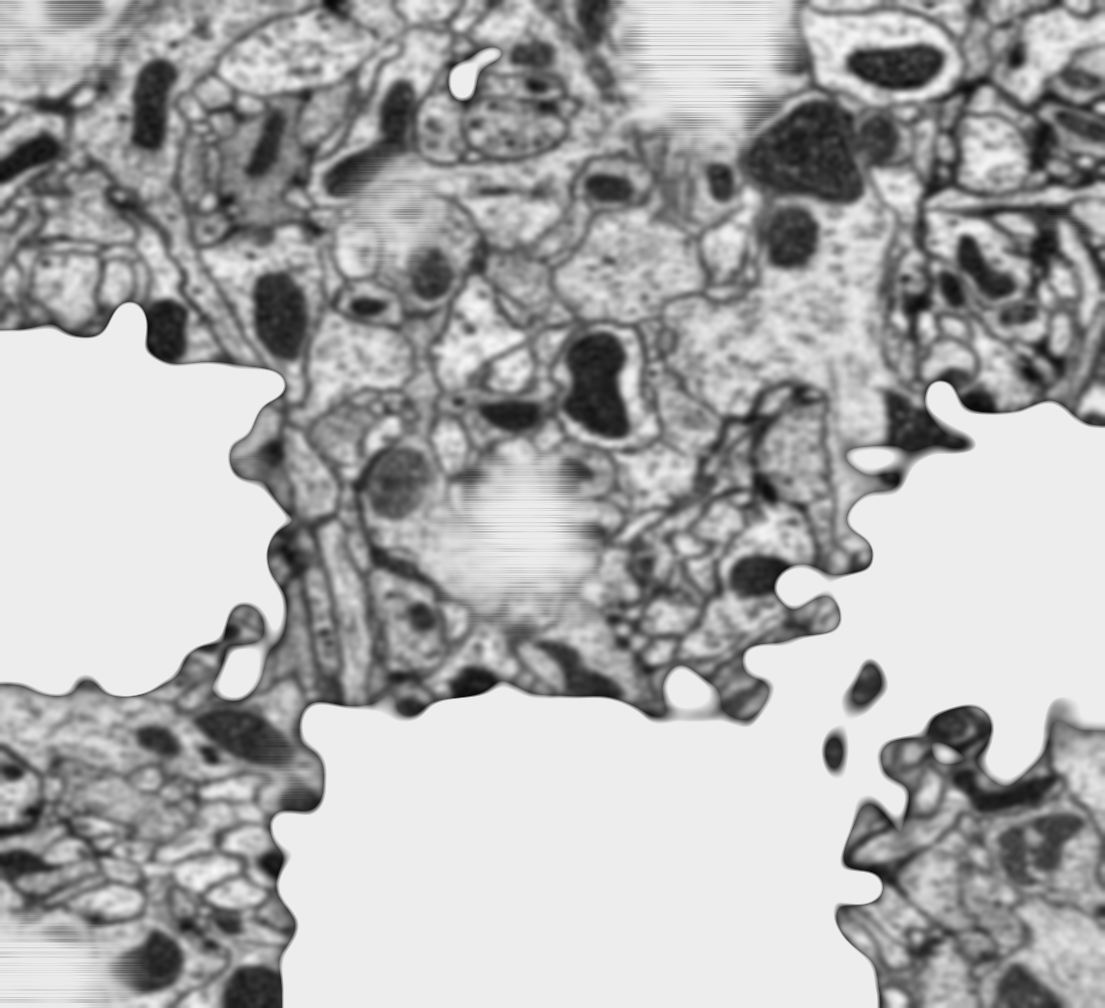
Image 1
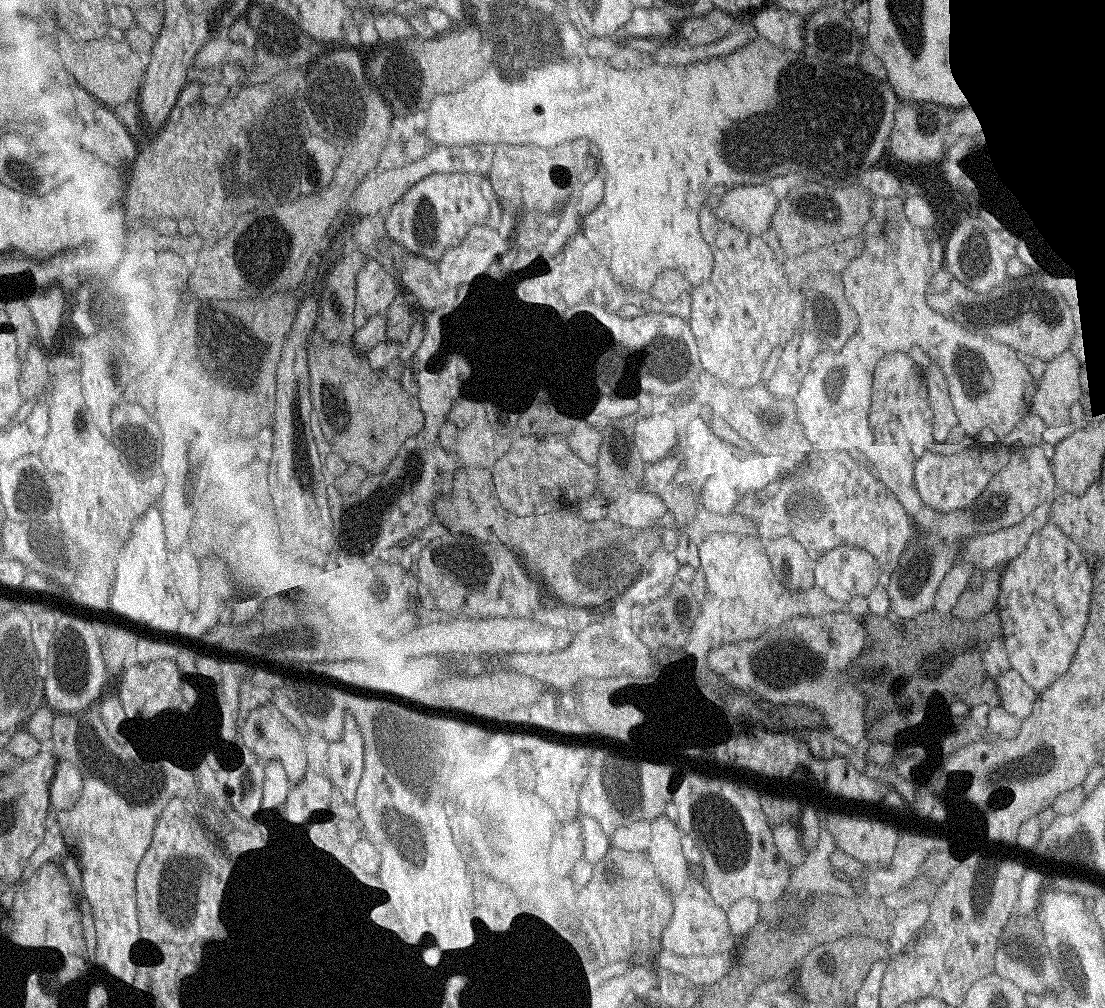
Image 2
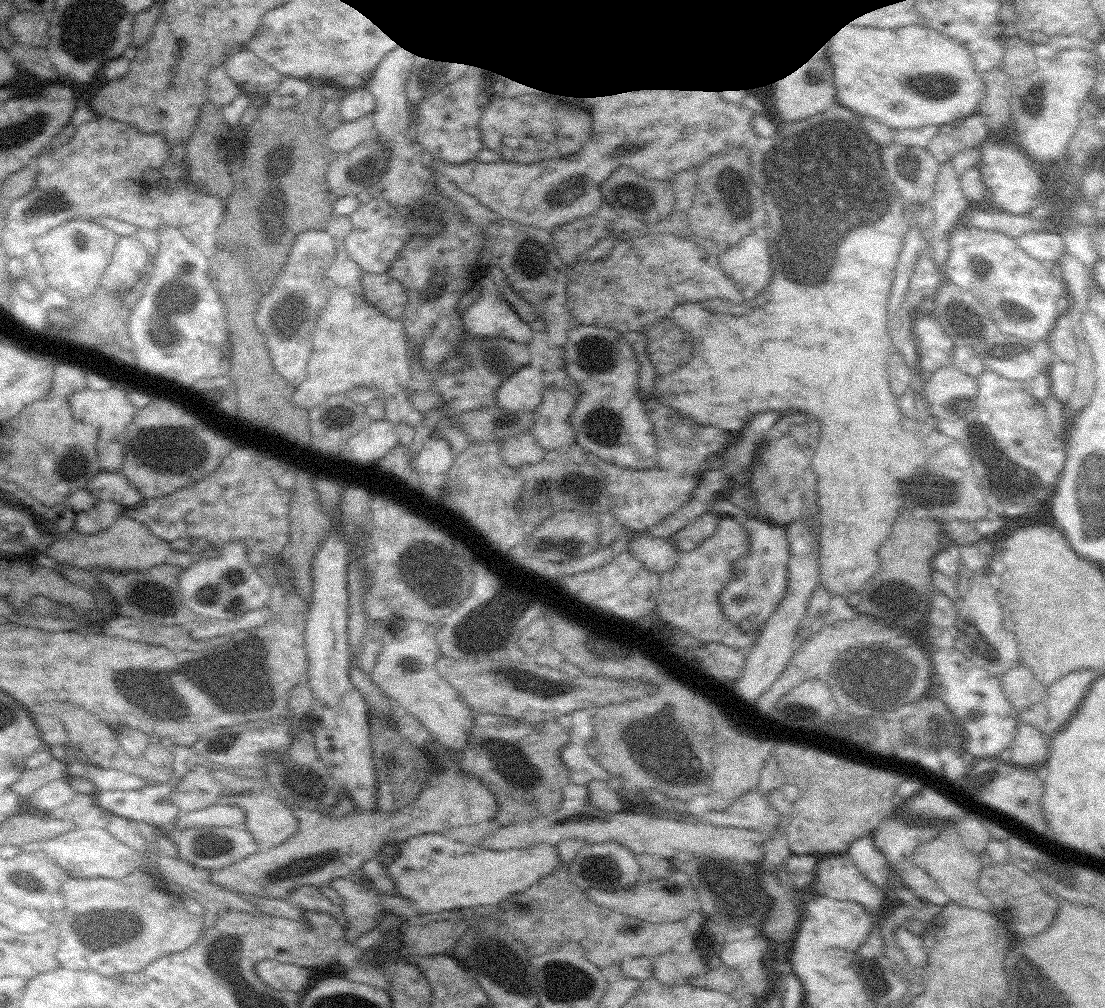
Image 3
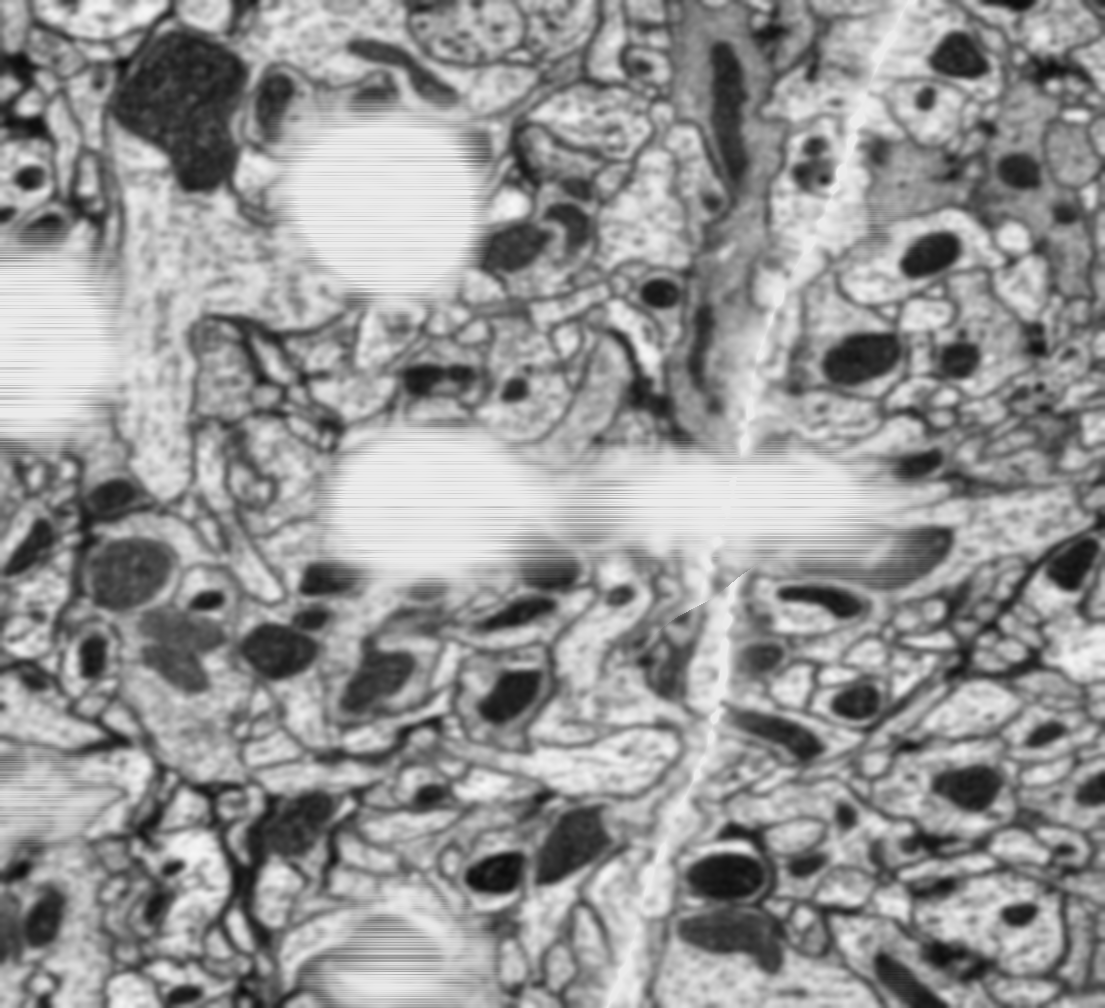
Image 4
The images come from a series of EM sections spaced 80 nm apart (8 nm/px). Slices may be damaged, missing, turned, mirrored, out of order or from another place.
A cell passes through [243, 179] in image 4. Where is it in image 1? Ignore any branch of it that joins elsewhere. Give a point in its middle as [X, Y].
[721, 249]

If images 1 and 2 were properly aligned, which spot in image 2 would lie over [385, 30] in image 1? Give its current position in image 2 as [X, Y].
[1057, 515]

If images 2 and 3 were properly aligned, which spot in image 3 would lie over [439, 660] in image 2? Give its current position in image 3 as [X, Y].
[336, 610]

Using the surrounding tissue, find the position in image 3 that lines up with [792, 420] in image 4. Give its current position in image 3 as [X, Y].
[242, 517]

